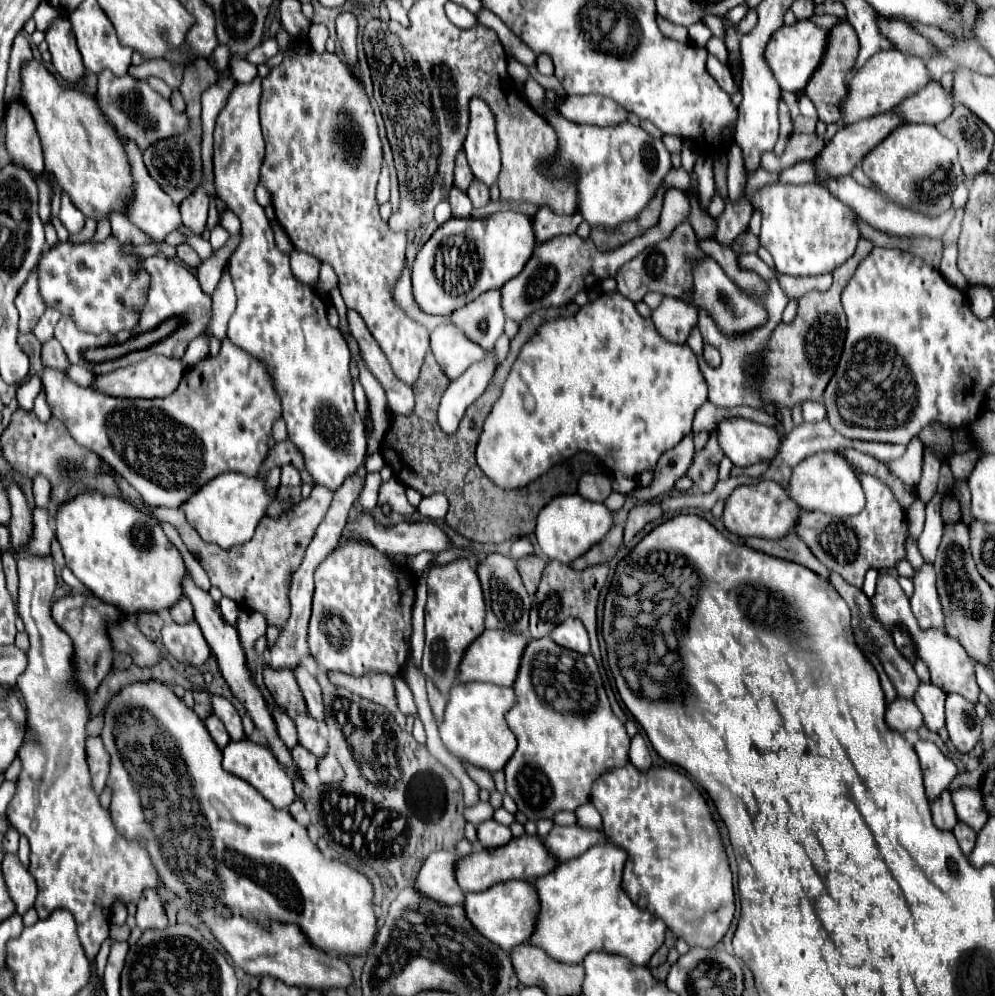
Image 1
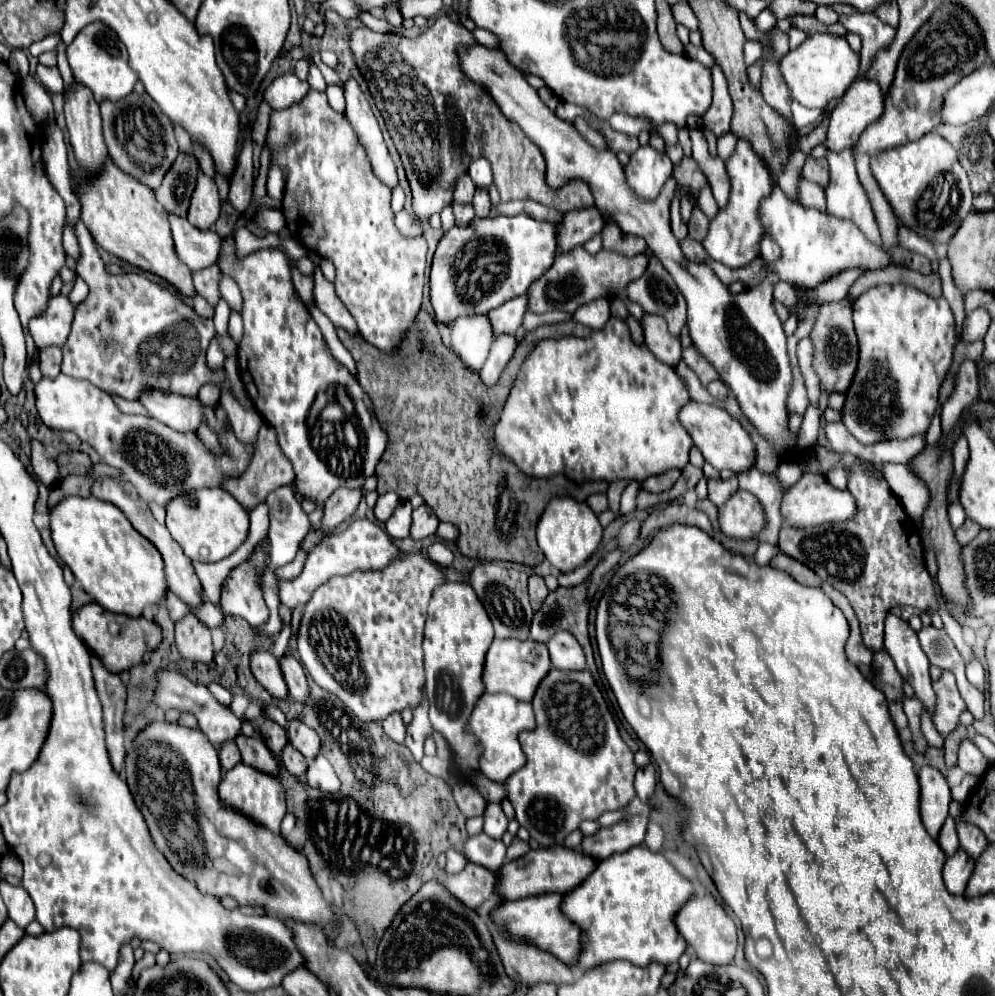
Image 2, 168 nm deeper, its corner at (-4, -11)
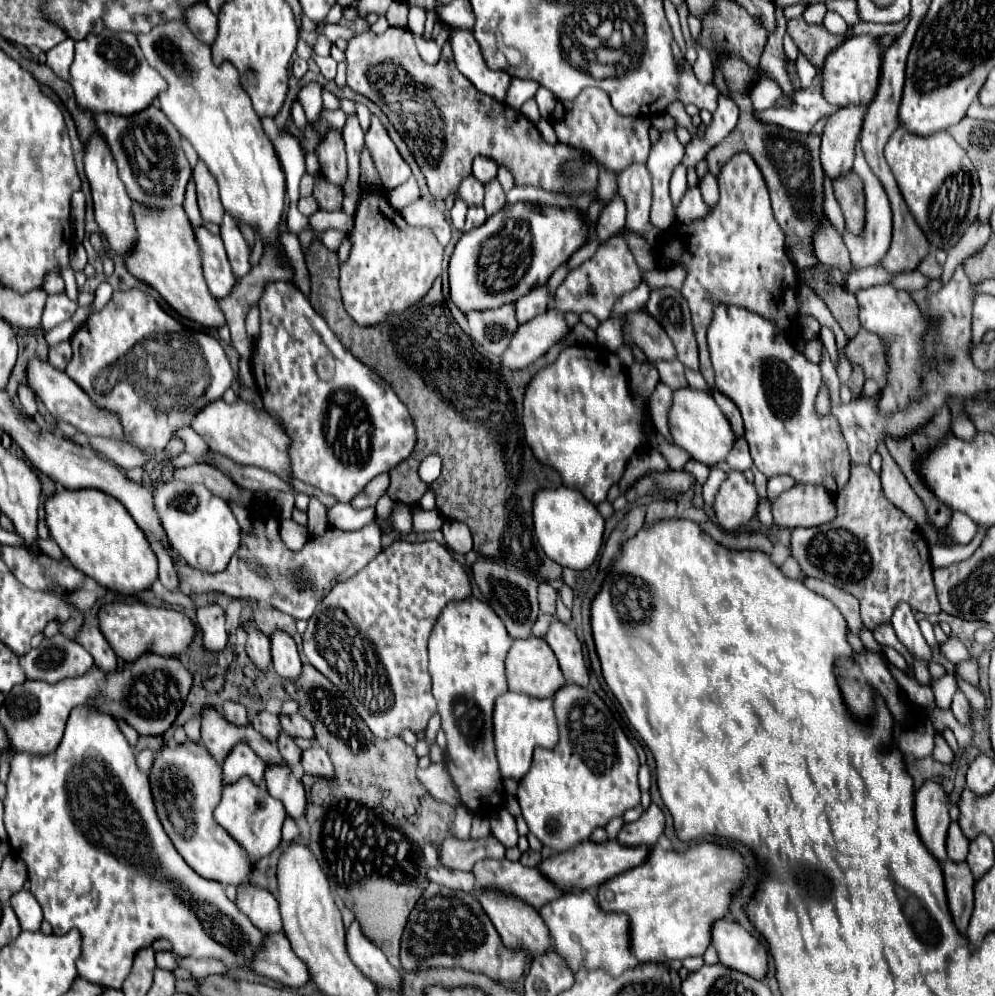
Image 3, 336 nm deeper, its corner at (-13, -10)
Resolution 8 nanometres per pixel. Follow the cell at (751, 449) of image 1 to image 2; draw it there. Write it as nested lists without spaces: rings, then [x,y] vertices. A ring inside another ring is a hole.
[[[692,400],[680,410],[680,422],[690,432],[694,446],[700,448],[706,462],[710,462],[716,470],[732,470],[734,474],[738,474],[738,472],[748,472],[754,468],[756,446],[750,434],[746,432],[746,428],[740,422],[736,422],[726,410]]]

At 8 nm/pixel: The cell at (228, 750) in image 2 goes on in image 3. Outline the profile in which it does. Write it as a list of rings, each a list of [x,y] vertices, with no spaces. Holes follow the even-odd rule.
[[[237,743],[223,763],[223,783],[231,785],[241,777],[249,777],[253,783],[263,785],[265,767],[267,763],[261,761],[261,757],[247,743]]]

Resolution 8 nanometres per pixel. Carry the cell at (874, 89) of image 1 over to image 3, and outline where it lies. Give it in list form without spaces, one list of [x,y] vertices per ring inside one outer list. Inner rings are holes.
[[[843,107],[833,113],[821,137],[821,165],[825,175],[833,181],[853,169],[853,149],[861,133],[865,107]]]

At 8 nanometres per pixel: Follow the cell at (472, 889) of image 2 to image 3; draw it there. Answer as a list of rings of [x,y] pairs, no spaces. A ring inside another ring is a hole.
[[[507,859],[479,861],[472,871],[481,887],[513,891],[535,909],[545,907],[545,903],[551,903],[557,895],[565,895],[565,891],[557,891],[545,875],[539,875],[537,867],[529,869]]]

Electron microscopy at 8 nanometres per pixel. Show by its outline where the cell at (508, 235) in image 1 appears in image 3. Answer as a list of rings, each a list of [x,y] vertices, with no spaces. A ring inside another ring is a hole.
[[[505,205],[497,215],[489,217],[485,225],[463,233],[459,239],[449,263],[453,303],[463,313],[515,303],[519,297],[547,283],[553,271],[589,241],[589,229],[581,211],[573,211],[573,207]]]

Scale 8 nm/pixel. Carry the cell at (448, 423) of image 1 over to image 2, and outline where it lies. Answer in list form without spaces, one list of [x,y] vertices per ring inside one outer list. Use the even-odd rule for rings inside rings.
[[[500,336],[494,340],[492,348],[490,348],[490,356],[484,364],[484,368],[480,370],[480,380],[484,386],[494,386],[502,374],[502,370],[506,368],[508,360],[512,358],[516,348],[516,338],[514,336]]]

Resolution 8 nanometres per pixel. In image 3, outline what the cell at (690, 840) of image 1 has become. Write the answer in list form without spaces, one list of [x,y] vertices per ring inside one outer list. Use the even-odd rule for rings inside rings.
[[[721,919],[711,931],[713,947],[719,953],[719,961],[735,971],[741,971],[753,979],[765,979],[769,967],[767,947],[759,939],[751,937],[739,923]]]

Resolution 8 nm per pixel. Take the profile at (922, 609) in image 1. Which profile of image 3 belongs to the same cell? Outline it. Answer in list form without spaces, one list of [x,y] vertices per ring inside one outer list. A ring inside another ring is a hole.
[[[949,639],[945,645],[939,645],[939,649],[941,649],[943,655],[945,655],[949,661],[953,661],[953,663],[961,663],[961,661],[971,659],[967,647],[965,647],[959,639]]]

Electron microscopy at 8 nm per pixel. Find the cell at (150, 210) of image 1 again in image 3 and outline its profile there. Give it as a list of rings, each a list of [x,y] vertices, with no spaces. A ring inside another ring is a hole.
[[[205,227],[195,229],[195,235],[203,253],[203,273],[207,287],[213,297],[223,299],[225,295],[229,295],[231,287],[237,285],[237,277],[231,271],[231,265],[225,255],[225,247],[219,235],[209,233]]]

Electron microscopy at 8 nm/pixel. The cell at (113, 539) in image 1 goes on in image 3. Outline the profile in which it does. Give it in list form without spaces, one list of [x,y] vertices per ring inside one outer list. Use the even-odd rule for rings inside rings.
[[[63,489],[45,501],[45,521],[71,565],[95,579],[101,587],[119,595],[147,591],[157,579],[157,557],[153,555],[143,531],[127,513],[121,501],[103,491]]]

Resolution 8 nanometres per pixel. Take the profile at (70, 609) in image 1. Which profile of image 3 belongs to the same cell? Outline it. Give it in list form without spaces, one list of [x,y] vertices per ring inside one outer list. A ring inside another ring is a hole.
[[[119,601],[113,605],[105,605],[99,609],[99,627],[103,635],[109,639],[113,651],[123,661],[135,661],[143,653],[159,653],[159,655],[179,655],[189,647],[189,643],[195,639],[195,625],[193,621],[177,613],[173,609],[163,607],[149,607],[145,603],[125,603]]]

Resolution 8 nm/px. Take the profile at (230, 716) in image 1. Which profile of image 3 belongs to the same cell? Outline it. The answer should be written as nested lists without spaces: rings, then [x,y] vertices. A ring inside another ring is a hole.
[[[269,765],[265,771],[265,785],[269,795],[283,803],[287,817],[297,821],[305,815],[305,787],[287,765]]]

